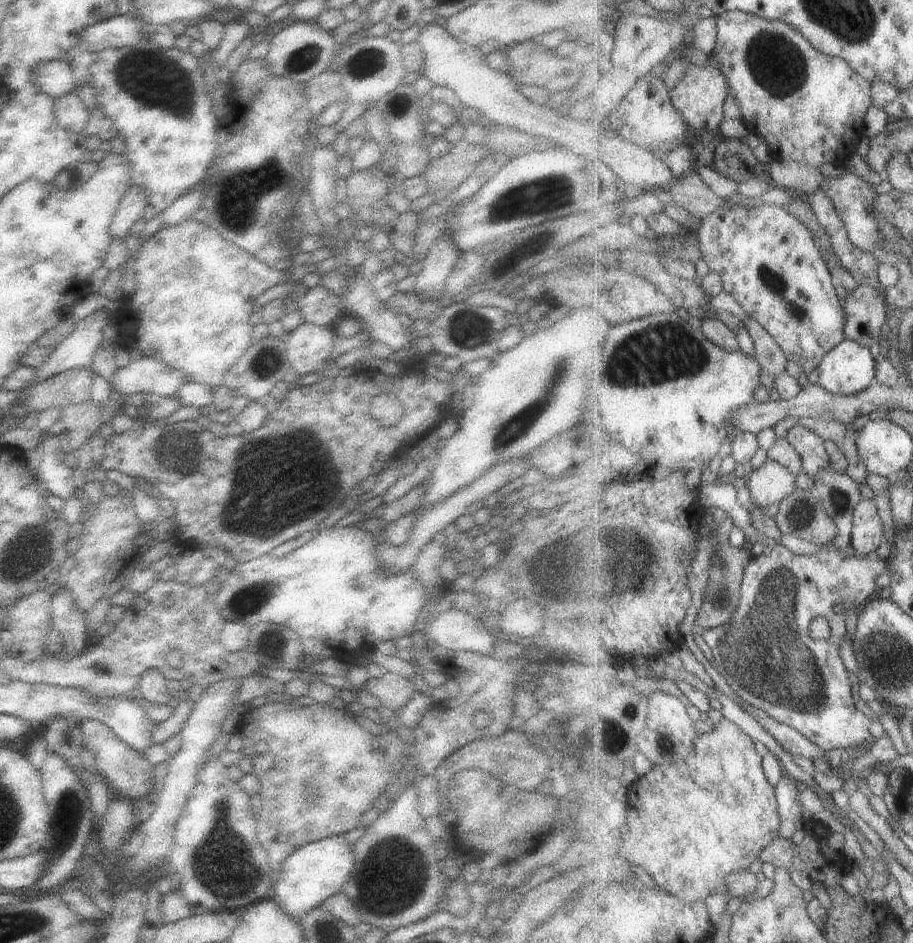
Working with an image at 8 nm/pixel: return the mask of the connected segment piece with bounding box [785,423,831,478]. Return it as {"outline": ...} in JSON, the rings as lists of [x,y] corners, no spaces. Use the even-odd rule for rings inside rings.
{"outline":[[[797,423],[788,430],[785,438],[797,449],[804,471],[813,478],[821,470],[831,468],[829,451],[825,446],[826,439],[816,432]]]}

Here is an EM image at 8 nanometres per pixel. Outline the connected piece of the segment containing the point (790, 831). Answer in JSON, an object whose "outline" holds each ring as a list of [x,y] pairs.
{"outline":[[[788,774],[776,786],[778,811],[782,820],[779,827],[780,838],[790,839],[799,829],[797,828],[797,821],[803,821],[805,818],[803,806],[797,800],[797,794],[800,794],[802,788],[799,782]]]}

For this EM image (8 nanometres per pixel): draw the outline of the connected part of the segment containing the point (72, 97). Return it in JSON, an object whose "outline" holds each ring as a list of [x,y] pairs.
{"outline":[[[75,90],[58,96],[53,101],[53,114],[59,128],[79,134],[88,121],[90,112]]]}

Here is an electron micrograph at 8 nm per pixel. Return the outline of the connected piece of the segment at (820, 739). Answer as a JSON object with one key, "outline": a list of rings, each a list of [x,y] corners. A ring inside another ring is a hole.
{"outline":[[[777,542],[768,556],[761,554],[753,558],[745,569],[740,606],[733,618],[723,626],[701,631],[702,638],[707,644],[713,644],[715,640],[717,660],[723,661],[720,670],[741,700],[744,698],[750,705],[762,708],[769,716],[798,730],[822,749],[852,748],[855,758],[860,759],[868,754],[877,740],[869,732],[873,719],[855,706],[849,672],[839,653],[845,644],[843,636],[847,634],[847,622],[845,616],[833,608],[836,604],[843,604],[845,608],[853,607],[859,612],[875,596],[877,578],[885,570],[888,570],[888,564],[876,554],[863,556],[851,548],[824,546],[814,555],[797,555]],[[817,616],[824,616],[829,622],[831,635],[827,640],[813,640],[807,633],[809,624]]]}

